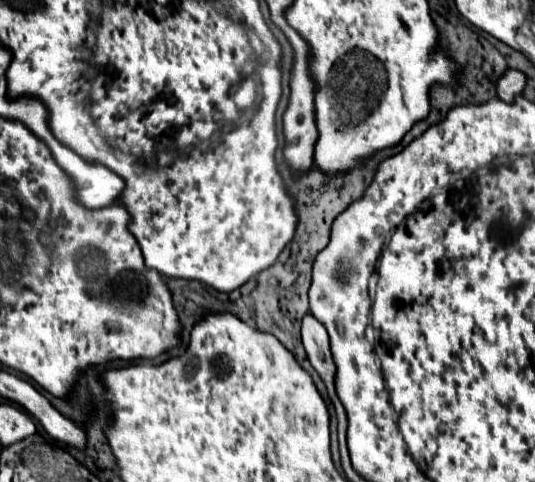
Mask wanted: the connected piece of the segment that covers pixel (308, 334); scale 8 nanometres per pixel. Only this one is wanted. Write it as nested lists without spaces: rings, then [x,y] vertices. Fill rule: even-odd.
[[[307,313],[303,317],[301,339],[303,339],[303,345],[307,349],[307,355],[309,355],[309,361],[311,361],[313,369],[325,381],[327,393],[331,397],[331,403],[337,409],[339,447],[347,447],[347,443],[345,443],[345,411],[343,411],[343,405],[339,403],[339,397],[335,393],[335,371],[337,371],[337,367],[335,367],[335,361],[333,361],[333,355],[331,355],[329,335],[327,335],[327,329],[323,327],[323,323],[319,323],[311,313]]]

